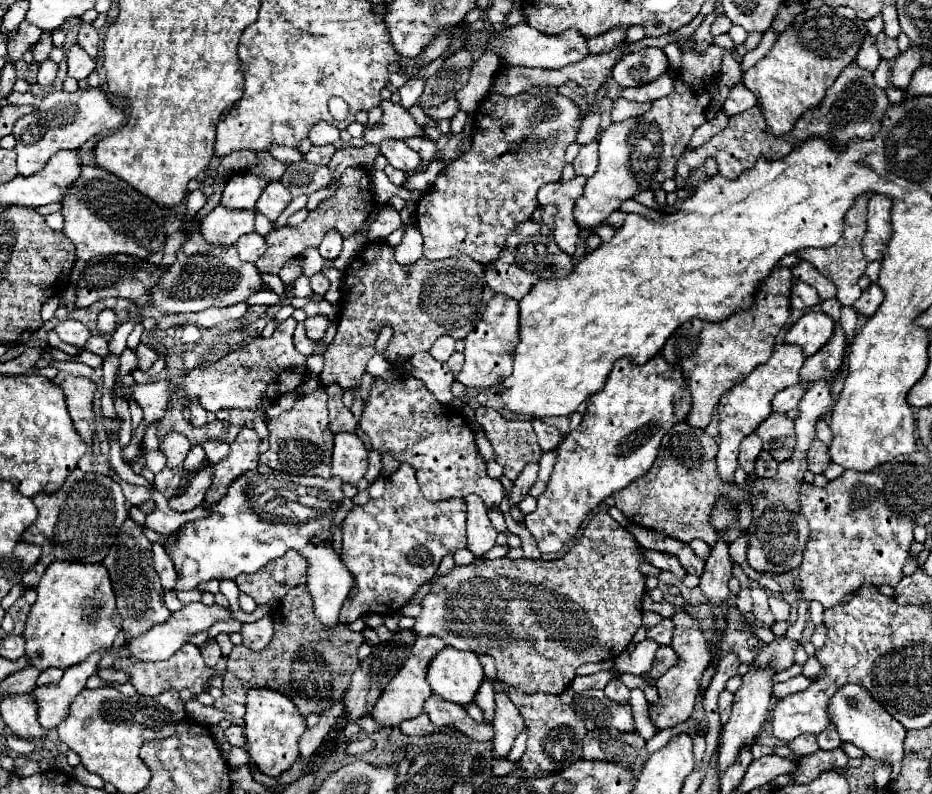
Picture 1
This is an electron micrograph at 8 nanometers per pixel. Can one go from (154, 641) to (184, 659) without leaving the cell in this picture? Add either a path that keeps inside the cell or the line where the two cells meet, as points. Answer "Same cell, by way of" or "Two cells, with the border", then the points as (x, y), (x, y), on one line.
Two cells, with the border (120, 656), (130, 654), (142, 661), (158, 662), (168, 660), (171, 656), (175, 655), (175, 652), (178, 652), (185, 644), (189, 643)

